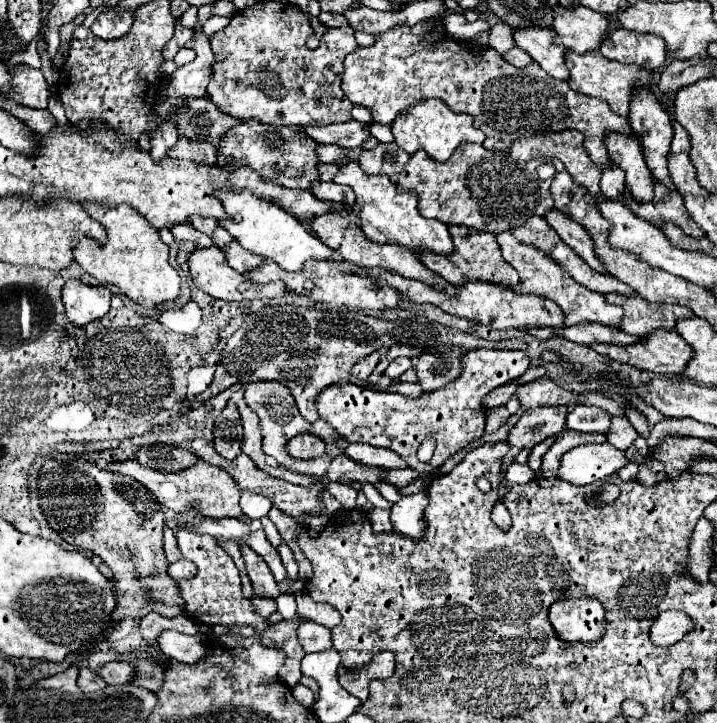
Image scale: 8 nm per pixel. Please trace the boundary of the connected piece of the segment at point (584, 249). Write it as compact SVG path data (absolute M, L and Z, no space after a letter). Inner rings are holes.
M552 210L544 216L548 220L548 224L558 232L558 236L562 238L562 242L566 246L570 246L580 258L584 258L586 264L590 264L590 268L594 268L596 272L606 272L604 264L598 260L598 256L594 254L594 244L592 244L592 238L588 236L588 232L576 224L570 216L564 216L562 212L558 210Z

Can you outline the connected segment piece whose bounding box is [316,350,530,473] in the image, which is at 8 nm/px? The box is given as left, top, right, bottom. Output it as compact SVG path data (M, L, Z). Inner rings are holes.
M468 350L462 354L460 362L462 372L456 380L438 390L422 392L418 398L398 392L378 392L352 382L332 384L316 398L318 414L340 434L340 438L390 448L398 452L410 468L419 473L433 472L456 450L464 448L466 442L472 442L484 434L486 410L482 406L482 398L494 388L518 378L530 366L528 354L518 350ZM426 436L436 438L436 450L428 462L420 462L416 458L416 450Z

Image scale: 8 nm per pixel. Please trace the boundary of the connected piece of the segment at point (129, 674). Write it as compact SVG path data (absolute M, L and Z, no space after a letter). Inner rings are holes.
M114 660L114 662L108 662L106 666L100 668L100 676L106 684L132 684L138 674L130 662Z

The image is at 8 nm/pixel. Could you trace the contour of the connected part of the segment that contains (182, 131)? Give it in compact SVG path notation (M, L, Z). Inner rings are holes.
M208 96L188 100L188 104L184 104L184 112L176 116L178 136L188 140L208 140L208 144L214 148L220 144L220 136L224 136L224 132L236 124L240 124L240 120L220 112L220 108L216 108Z

